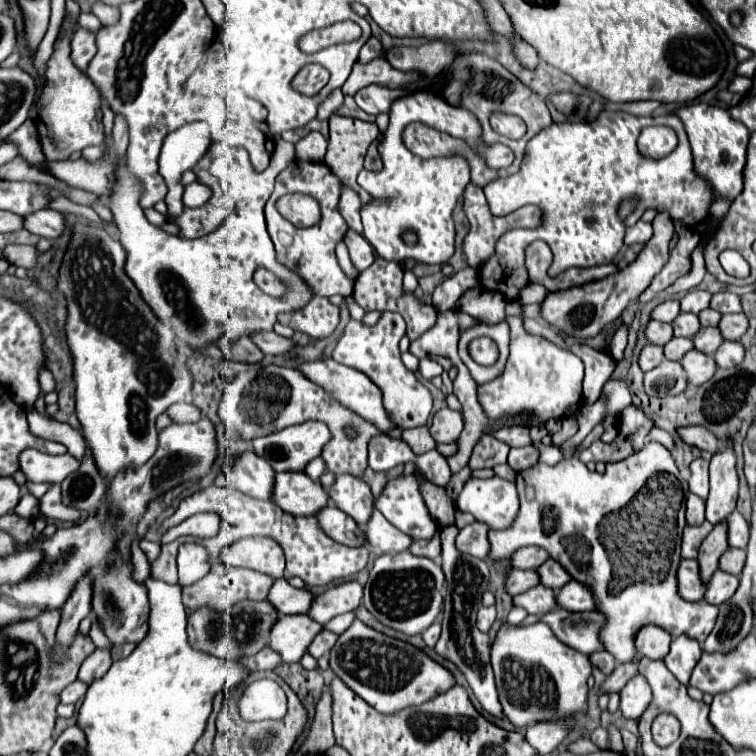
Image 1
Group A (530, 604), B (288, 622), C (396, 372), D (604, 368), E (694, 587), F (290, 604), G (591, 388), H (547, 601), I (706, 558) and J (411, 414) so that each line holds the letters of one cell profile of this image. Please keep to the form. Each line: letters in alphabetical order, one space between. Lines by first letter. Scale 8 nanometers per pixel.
A H
B
C J
D G
E
F
I

